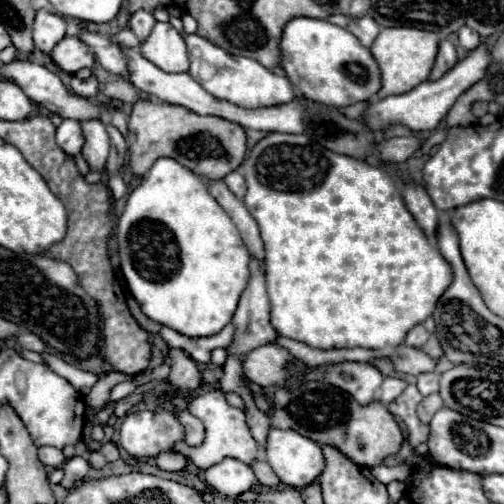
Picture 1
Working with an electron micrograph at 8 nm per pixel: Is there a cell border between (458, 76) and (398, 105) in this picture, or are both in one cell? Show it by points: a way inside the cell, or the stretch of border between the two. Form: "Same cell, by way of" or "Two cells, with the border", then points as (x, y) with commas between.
Same cell, by way of (407, 103)

